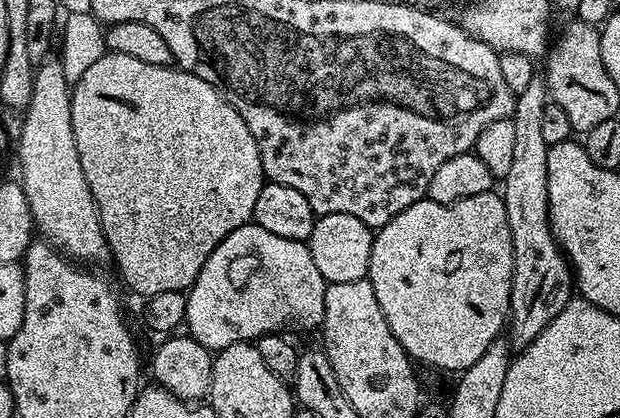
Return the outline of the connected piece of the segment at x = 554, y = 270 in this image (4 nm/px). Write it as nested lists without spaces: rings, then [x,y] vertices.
[[[537,74],[526,90],[515,98],[513,122],[515,141],[513,162],[509,174],[502,177],[501,195],[505,202],[505,214],[509,218],[509,230],[513,242],[513,274],[511,275],[511,310],[509,313],[509,343],[512,349],[527,348],[565,310],[573,298],[573,273],[555,236],[551,232],[549,218],[549,170],[547,149],[541,117],[549,103],[549,93],[542,75]]]

